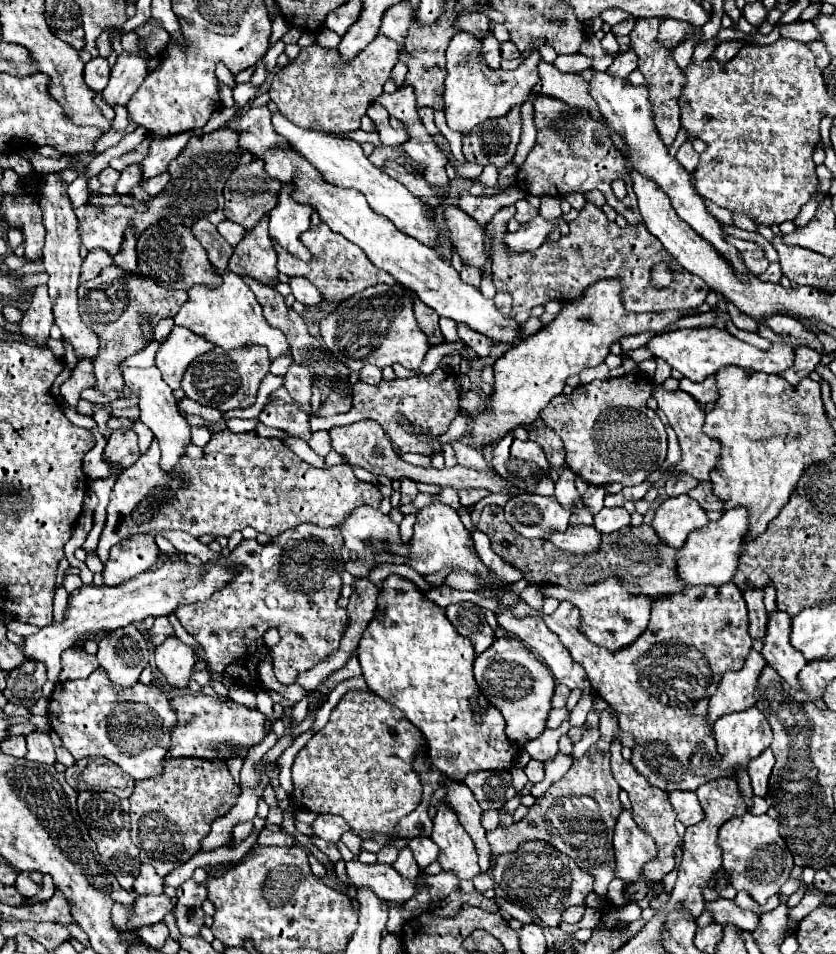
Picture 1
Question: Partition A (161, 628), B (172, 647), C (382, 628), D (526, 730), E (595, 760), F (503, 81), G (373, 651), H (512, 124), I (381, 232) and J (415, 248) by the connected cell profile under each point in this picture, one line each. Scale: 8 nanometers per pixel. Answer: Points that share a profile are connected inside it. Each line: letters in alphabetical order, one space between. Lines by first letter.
A
B
C G
D
E
F
H
I J

